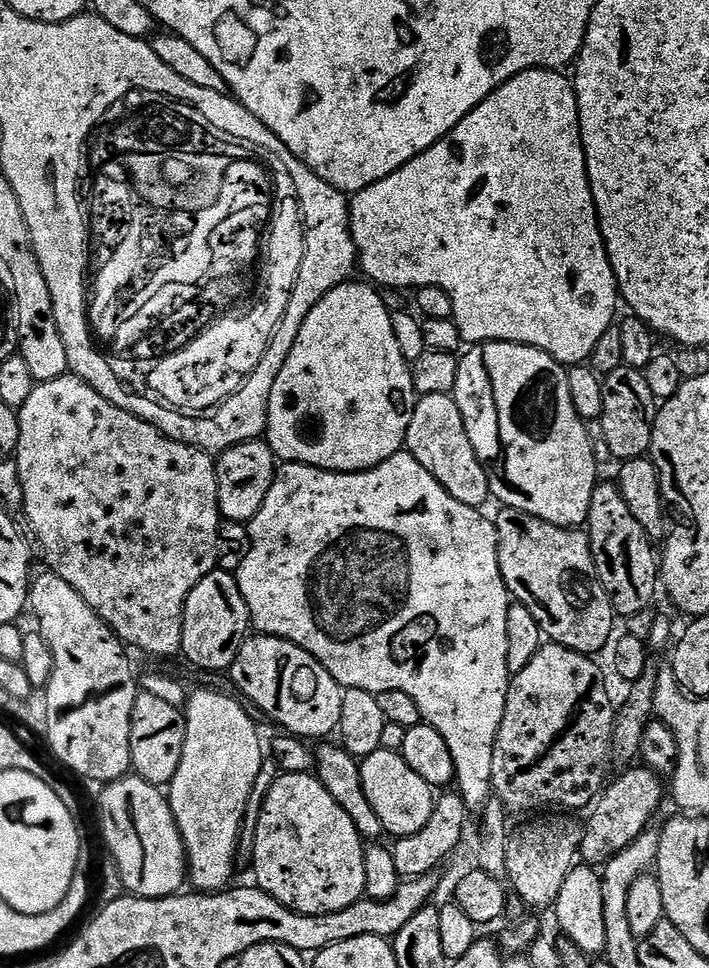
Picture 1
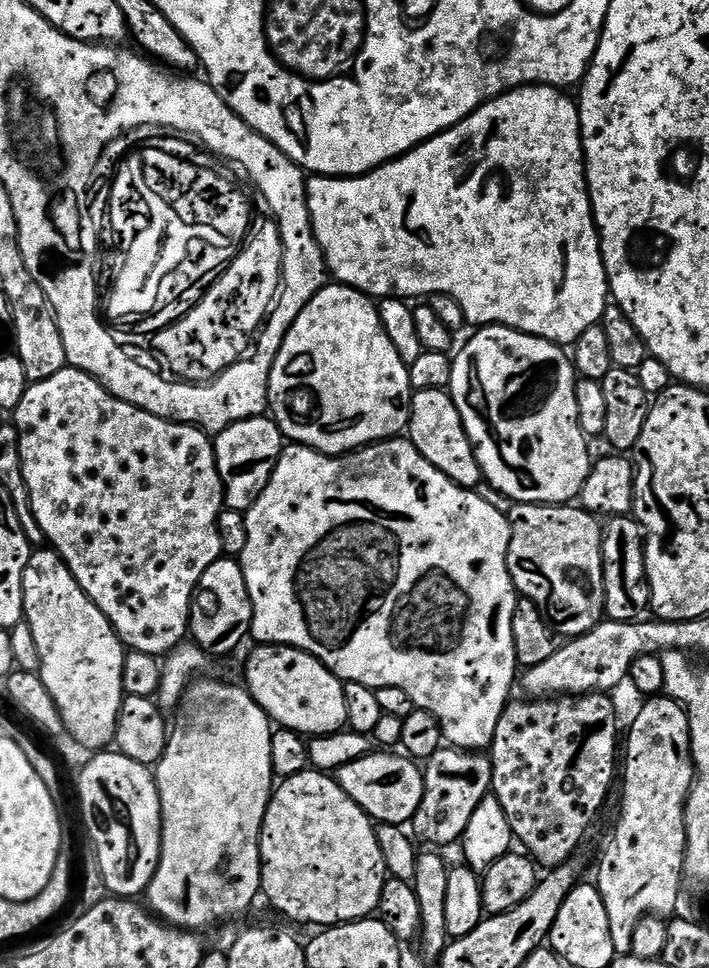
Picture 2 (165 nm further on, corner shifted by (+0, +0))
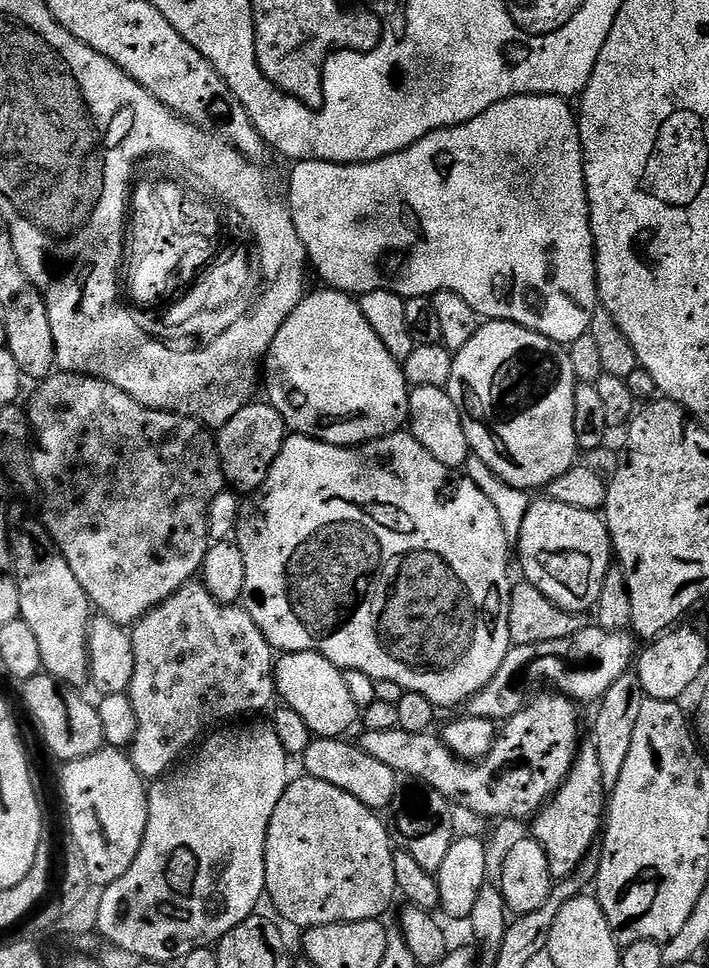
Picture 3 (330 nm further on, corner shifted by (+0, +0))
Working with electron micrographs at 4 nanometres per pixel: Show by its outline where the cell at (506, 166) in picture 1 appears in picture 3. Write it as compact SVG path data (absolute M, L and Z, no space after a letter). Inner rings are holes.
M511 96L478 114L465 124L459 124L453 128L443 128L437 132L432 132L426 138L416 141L406 150L395 152L393 156L387 156L381 160L372 160L369 164L327 164L321 160L301 160L295 165L292 172L292 178L288 182L288 196L286 195L286 206L292 213L292 221L298 230L298 238L306 260L309 265L316 267L316 272L325 280L329 289L337 292L347 292L349 294L363 294L366 292L378 292L384 289L398 293L399 296L411 298L413 296L433 297L437 292L453 292L458 294L465 302L466 306L473 308L477 317L485 321L490 320L508 320L512 324L521 324L524 328L529 328L531 332L542 334L550 338L561 346L569 346L578 339L590 332L594 317L598 312L598 289L596 287L596 243L592 237L592 215L588 209L588 191L584 181L584 151L580 141L580 125L578 123L577 113L574 111L567 99L562 96Z

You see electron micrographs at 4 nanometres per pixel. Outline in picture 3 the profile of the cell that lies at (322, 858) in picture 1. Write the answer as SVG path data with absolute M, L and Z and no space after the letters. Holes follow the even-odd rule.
M307 774L301 777L301 780L293 779L289 783L282 794L282 802L278 802L274 809L274 818L270 818L266 834L267 899L272 899L281 921L289 920L299 930L380 920L383 912L391 906L392 899L398 896L389 825L385 821L384 825L373 809L346 794L346 790Z

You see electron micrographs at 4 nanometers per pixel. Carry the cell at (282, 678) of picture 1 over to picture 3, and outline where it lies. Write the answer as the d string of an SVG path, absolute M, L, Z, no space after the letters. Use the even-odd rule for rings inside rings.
M286 652L283 653L275 661L274 671L276 673L276 690L279 696L279 699L283 701L285 705L288 706L290 710L294 710L295 714L298 714L298 717L302 718L306 726L308 727L311 735L316 738L340 738L345 734L344 732L348 732L352 728L352 723L357 723L358 720L358 709L356 707L356 703L354 702L354 698L350 698L350 686L346 686L346 681L343 677L343 671L341 669L335 668L327 658L325 658L322 654L318 654L317 652Z

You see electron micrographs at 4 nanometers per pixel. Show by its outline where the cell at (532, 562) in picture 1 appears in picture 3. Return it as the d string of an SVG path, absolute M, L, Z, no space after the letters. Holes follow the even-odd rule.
M547 498L533 499L526 510L526 518L522 521L518 547L520 568L524 571L523 579L546 594L550 602L554 602L562 610L577 614L591 613L599 605L604 580L614 564L612 536L599 511L582 510L578 506L566 506Z

